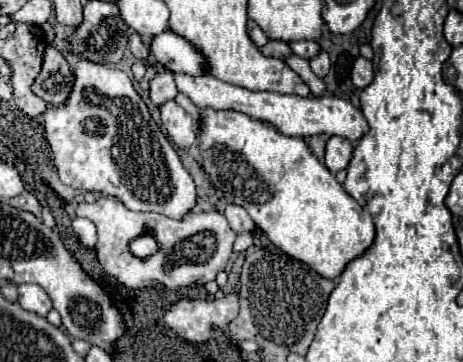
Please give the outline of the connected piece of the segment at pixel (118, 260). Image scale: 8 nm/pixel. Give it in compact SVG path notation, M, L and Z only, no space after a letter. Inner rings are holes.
M101 196L93 204L81 202L77 206L75 214L89 218L97 226L97 232L99 232L99 240L95 246L97 260L109 276L115 276L127 288L149 286L149 288L179 290L179 288L191 286L191 284L207 284L209 280L215 280L219 270L225 270L227 260L233 252L233 242L237 238L237 234L229 228L225 216L215 212L215 210L211 210L211 212L187 212L181 220L173 220L173 218L157 214L157 212L133 212L133 210L125 208L123 202L119 202L115 198ZM145 232L151 232L157 238L159 250L153 256L141 260L129 252L129 242L139 238ZM195 234L199 234L199 242L215 242L213 254L205 262L187 260L183 264L177 264L177 262L171 264L169 254L175 250L175 246L187 238L193 238Z

